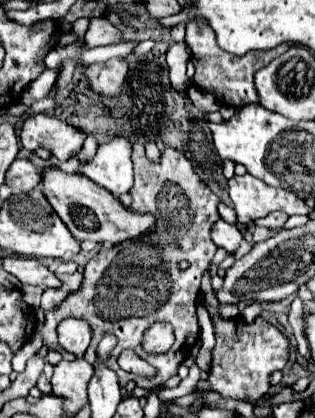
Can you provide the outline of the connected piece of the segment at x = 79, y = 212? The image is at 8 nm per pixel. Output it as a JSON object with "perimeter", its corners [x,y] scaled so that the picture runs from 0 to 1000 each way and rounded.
{"perimeter":[[[162,400],[137,409],[137,443],[130,457],[143,462],[149,481],[187,510],[194,529],[213,538],[213,548],[232,557],[244,577],[308,577],[308,581],[390,581],[403,572],[435,572],[454,562],[492,557],[498,524],[479,510],[441,510],[397,495],[378,476],[365,476],[333,452],[314,452],[295,433],[276,433],[276,423],[251,423],[238,414],[206,414],[187,400]]]}

